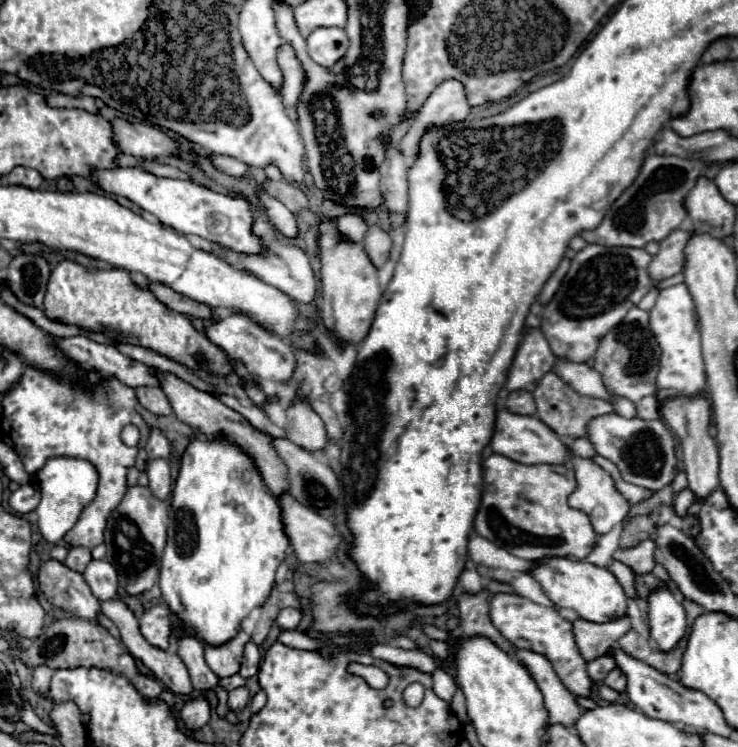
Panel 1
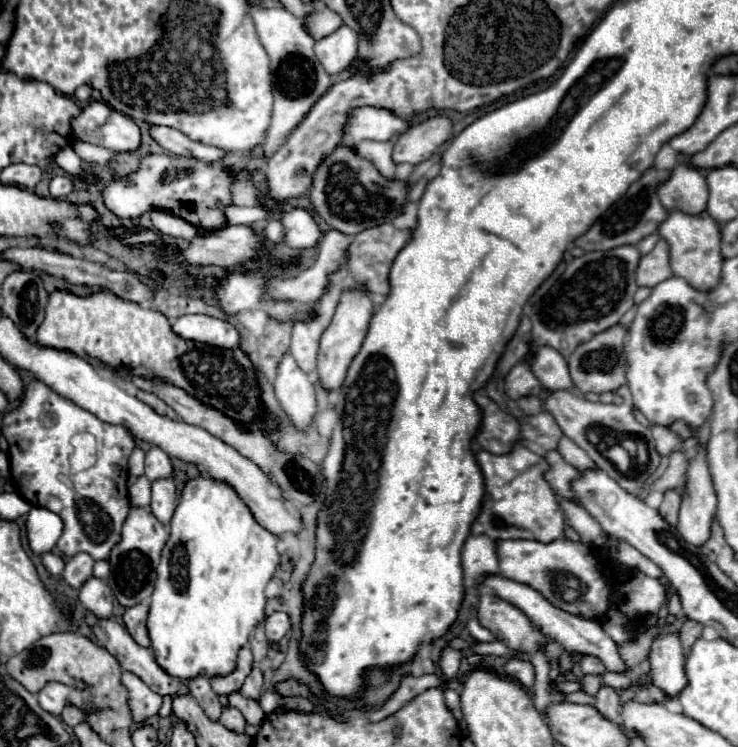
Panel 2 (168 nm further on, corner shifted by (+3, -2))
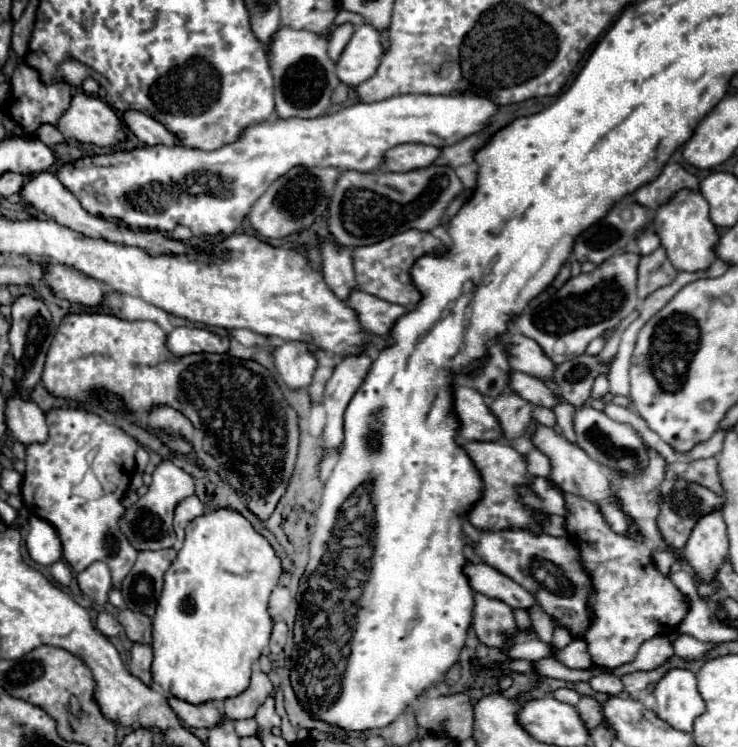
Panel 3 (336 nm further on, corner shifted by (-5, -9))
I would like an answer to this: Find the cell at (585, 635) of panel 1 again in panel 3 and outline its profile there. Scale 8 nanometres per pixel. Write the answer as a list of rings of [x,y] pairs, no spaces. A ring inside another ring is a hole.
[[[600,674],[600,676],[592,678],[590,686],[592,686],[592,690],[608,694],[608,696],[620,696],[624,690],[622,680],[618,676],[612,676],[612,674]]]

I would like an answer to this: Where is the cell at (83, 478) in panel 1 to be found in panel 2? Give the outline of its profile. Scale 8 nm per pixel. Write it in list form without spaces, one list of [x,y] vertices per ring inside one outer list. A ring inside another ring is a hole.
[[[32,507],[26,521],[26,533],[30,541],[30,549],[36,555],[48,553],[54,549],[56,541],[60,539],[64,523],[60,515],[48,511],[46,507]]]

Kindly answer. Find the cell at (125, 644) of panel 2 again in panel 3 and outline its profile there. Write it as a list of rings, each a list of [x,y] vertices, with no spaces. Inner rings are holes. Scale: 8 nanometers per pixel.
[[[170,696],[168,700],[170,700],[170,706],[174,708],[174,712],[178,712],[180,720],[192,728],[208,728],[210,730],[224,722],[224,714],[218,710],[218,704],[214,704],[214,702],[194,706],[194,704],[186,704],[174,696]]]

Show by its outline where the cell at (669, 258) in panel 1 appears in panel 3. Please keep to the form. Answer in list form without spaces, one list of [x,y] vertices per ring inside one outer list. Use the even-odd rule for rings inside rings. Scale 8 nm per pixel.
[[[660,246],[652,254],[640,256],[638,266],[638,296],[646,298],[650,292],[670,284],[676,278],[676,268],[670,264],[666,250]]]

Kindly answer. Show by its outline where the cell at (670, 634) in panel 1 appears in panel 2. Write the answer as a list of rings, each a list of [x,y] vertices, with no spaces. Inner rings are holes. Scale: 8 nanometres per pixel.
[[[660,633],[650,649],[652,683],[658,685],[668,697],[676,697],[686,685],[684,653],[676,633]]]

